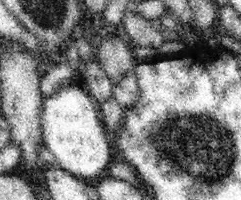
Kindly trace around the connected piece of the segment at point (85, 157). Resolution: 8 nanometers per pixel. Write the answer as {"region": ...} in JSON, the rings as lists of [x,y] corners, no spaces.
{"region":[[[76,85],[64,90],[58,88],[54,94],[44,99],[40,138],[61,170],[86,182],[95,183],[107,176],[110,164],[114,162],[113,153],[116,148],[106,130],[100,108],[94,98]]]}

